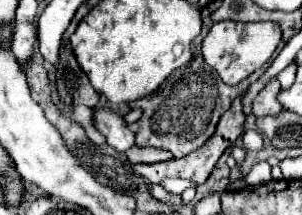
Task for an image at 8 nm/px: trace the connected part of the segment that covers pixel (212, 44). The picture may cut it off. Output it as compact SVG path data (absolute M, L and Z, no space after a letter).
M219 21L211 27L209 35L203 41L205 63L211 65L227 85L237 85L257 71L263 63L269 61L273 51L281 41L281 29L275 23L237 23L237 21Z

